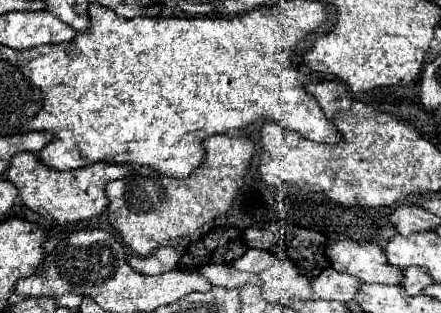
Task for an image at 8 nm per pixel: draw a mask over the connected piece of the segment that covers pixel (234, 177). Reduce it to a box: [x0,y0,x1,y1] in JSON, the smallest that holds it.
[108,134,256,256]

